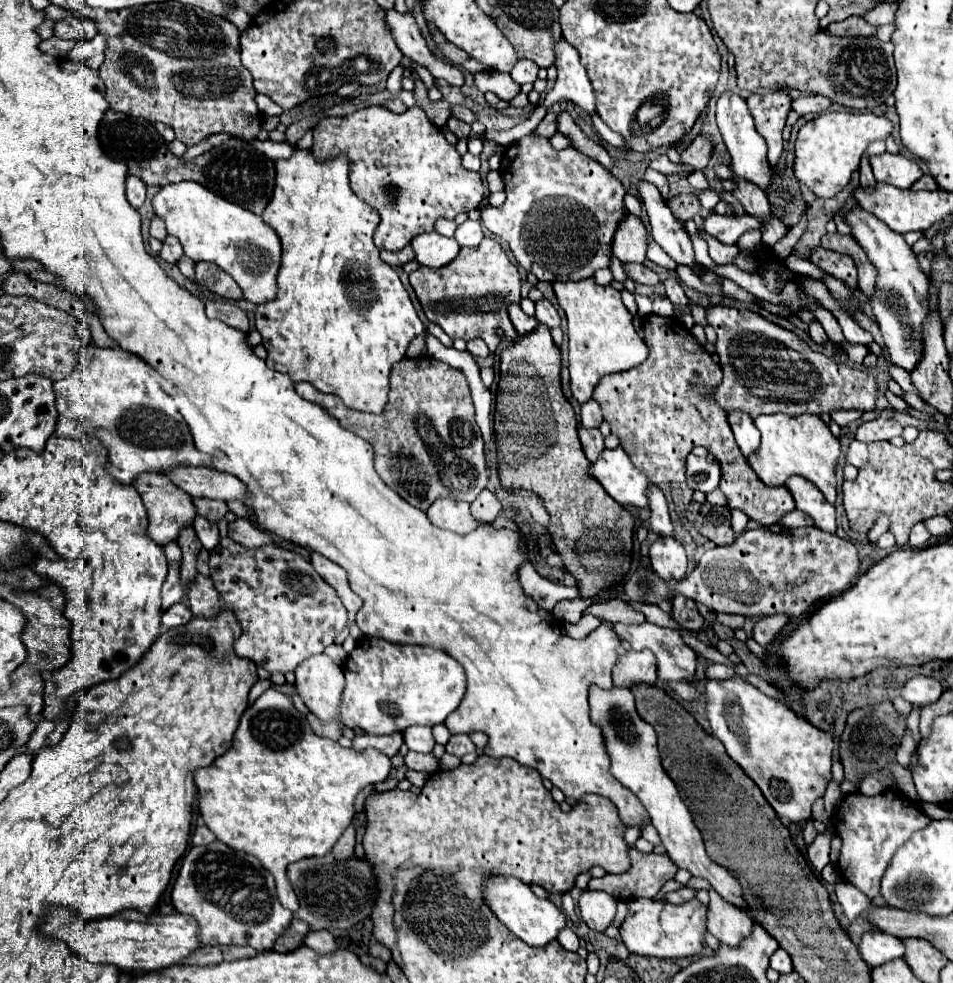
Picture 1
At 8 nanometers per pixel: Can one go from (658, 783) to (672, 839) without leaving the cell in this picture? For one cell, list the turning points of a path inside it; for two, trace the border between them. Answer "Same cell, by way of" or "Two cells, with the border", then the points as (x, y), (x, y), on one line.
Same cell, by way of (673, 835)

